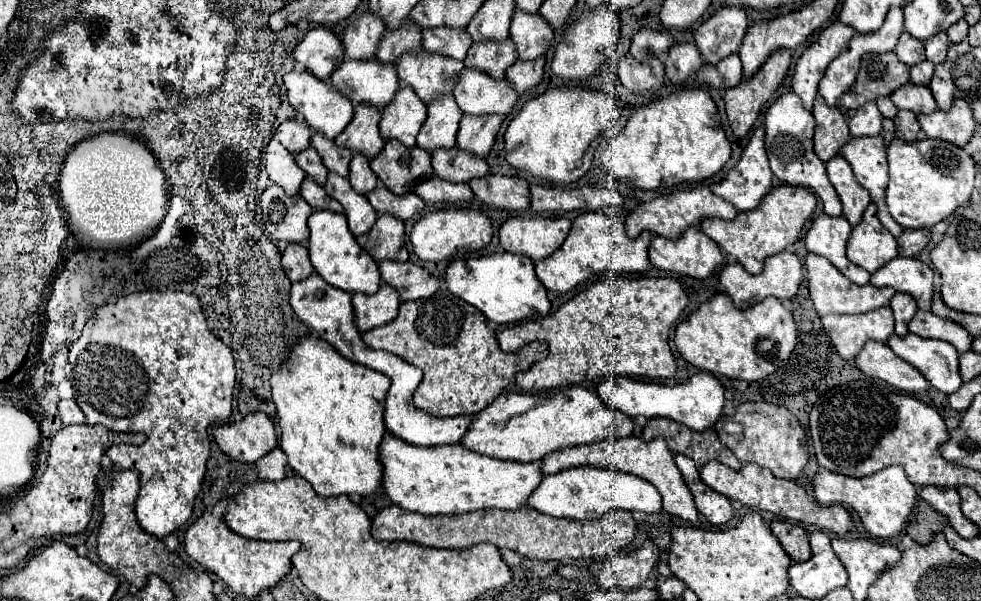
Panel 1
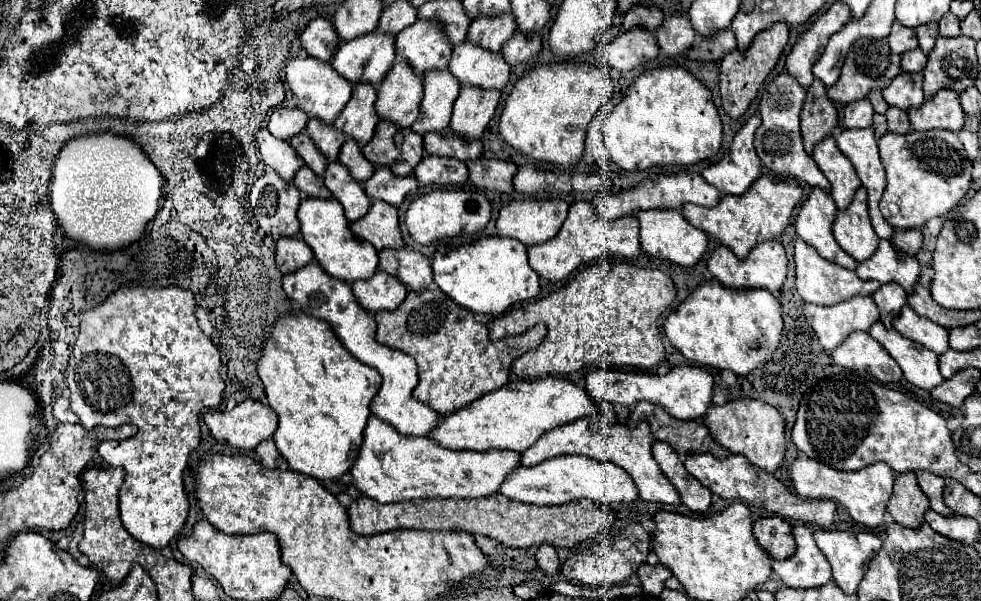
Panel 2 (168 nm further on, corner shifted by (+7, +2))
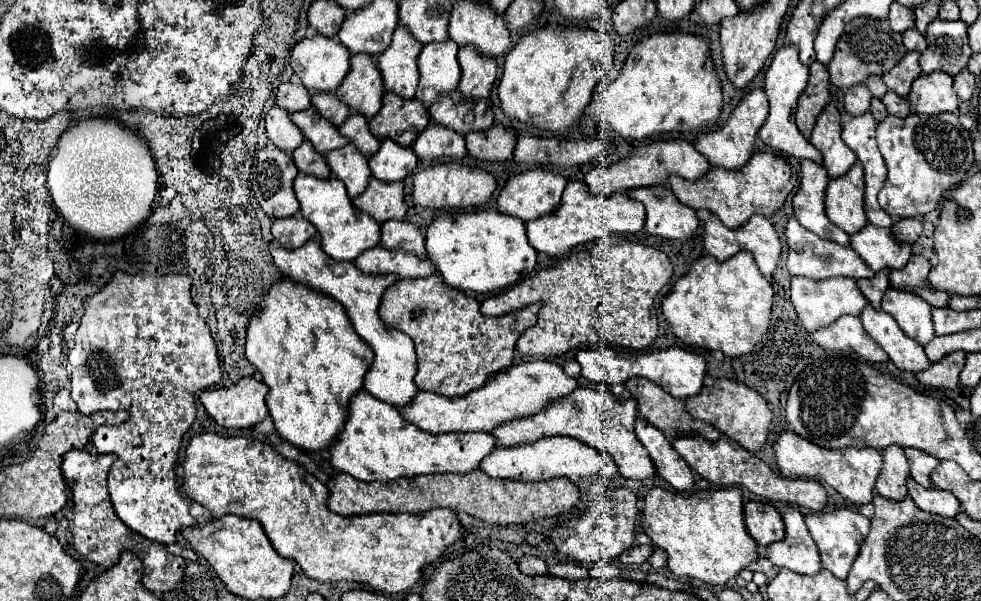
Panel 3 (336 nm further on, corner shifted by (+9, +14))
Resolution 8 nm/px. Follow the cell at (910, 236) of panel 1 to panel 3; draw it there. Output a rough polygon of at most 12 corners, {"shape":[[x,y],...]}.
{"shape":[[916,218],[892,224],[898,242],[912,244],[922,234],[922,222]]}

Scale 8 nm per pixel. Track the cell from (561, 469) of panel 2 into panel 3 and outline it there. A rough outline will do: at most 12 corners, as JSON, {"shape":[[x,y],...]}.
{"shape":[[568,436],[496,448],[490,478],[618,476],[608,454]]}

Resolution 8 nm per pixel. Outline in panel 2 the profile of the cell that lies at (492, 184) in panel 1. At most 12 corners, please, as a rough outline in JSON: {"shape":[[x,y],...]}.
{"shape":[[468,160],[470,180],[480,190],[512,192],[514,162]]}

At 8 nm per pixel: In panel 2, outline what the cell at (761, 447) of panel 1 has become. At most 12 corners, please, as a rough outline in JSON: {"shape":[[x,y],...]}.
{"shape":[[752,398],[710,406],[710,436],[774,472],[786,452],[780,412]]}

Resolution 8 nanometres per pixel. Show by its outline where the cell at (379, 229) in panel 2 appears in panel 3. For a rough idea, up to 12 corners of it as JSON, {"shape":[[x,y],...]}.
{"shape":[[376,178],[352,204],[378,224],[404,220],[404,184]]}

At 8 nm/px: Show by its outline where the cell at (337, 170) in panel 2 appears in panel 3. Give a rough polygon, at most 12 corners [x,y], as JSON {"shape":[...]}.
{"shape":[[354,144],[328,152],[332,174],[344,182],[350,198],[370,180],[368,158]]}

